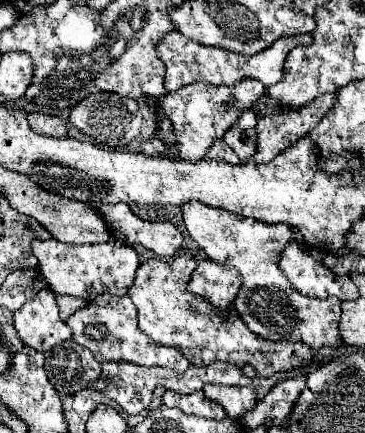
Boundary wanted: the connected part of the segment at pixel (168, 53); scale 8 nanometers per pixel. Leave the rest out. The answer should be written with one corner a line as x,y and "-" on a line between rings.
177,30
167,32
159,44
157,44
157,56
159,60
165,64
165,90
171,94
187,84
193,82
209,82
215,86
231,86
237,84
245,78
255,78
259,82
263,82
265,86
273,86
283,78
283,62
285,56
289,54
289,50
293,50
299,44
309,44
311,42
311,34
295,34
295,36
283,36
279,40
275,40
267,50
261,50
255,56
243,56
243,54
235,54
235,52
227,52
223,48
215,48
215,46
203,46
203,44
195,44
189,38
185,38
183,34
179,34

